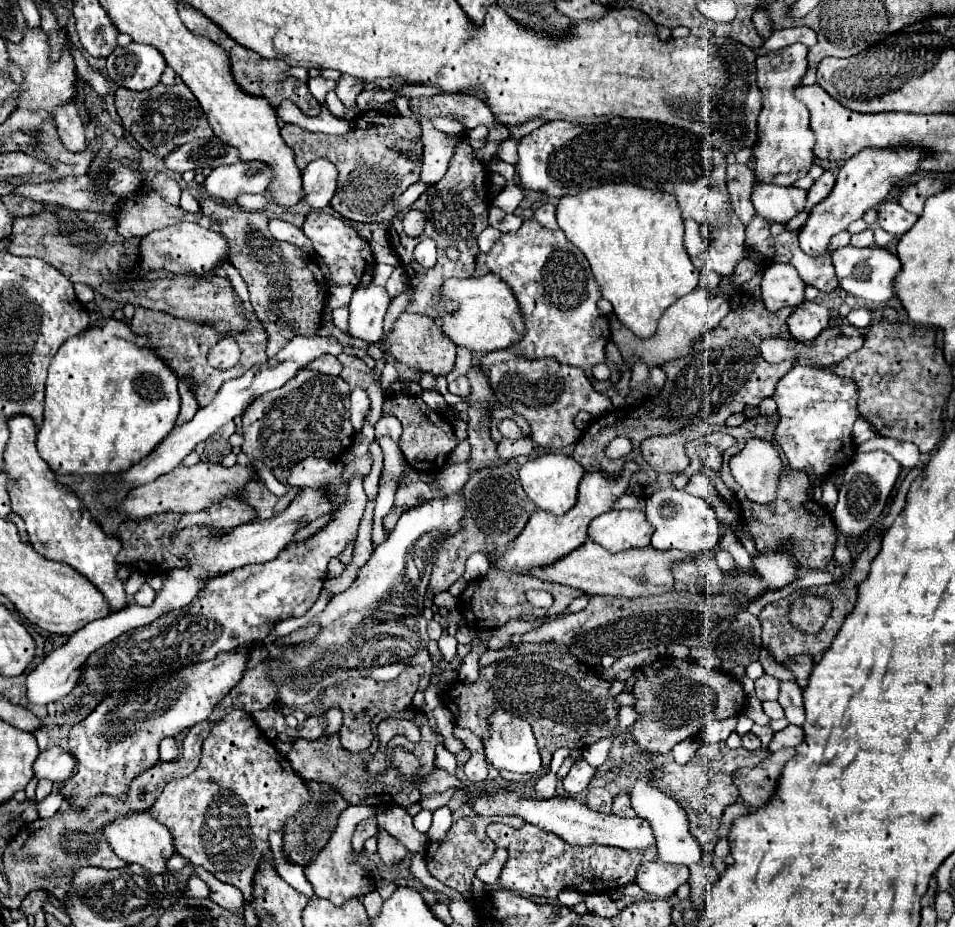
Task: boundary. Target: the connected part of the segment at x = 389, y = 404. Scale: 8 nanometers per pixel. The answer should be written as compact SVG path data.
M388 395L382 411L388 415L396 415L400 419L402 435L398 445L412 469L424 471L424 473L432 473L432 471L436 473L444 469L448 455L458 445L458 439L454 435L454 427L448 423L448 419L442 413L432 411L422 399L414 395Z

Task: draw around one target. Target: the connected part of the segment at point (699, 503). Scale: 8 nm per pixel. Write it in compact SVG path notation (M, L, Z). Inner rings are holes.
M666 487L656 491L646 499L646 515L650 525L656 529L652 535L652 547L666 551L666 549L680 549L688 553L702 553L714 549L720 541L720 523L716 517L714 507L702 499L678 491L674 487Z

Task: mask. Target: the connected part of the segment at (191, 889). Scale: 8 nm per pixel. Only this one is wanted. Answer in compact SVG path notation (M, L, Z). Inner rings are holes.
M192 873L190 879L188 879L188 883L186 883L186 887L182 889L182 893L190 895L190 897L208 897L210 889L204 885L204 881L196 873Z

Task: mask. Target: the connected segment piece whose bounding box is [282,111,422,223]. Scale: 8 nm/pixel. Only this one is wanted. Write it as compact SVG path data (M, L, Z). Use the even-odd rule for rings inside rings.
M378 111L364 113L356 119L356 131L350 135L324 135L312 133L298 125L286 123L282 127L284 141L296 151L296 165L308 165L314 159L326 157L338 169L338 189L330 207L350 221L380 223L390 221L396 215L394 201L420 179L422 155L408 157L408 153L396 149L396 141L420 139L422 129L416 119L400 115L382 115ZM380 121L380 123L374 123Z

